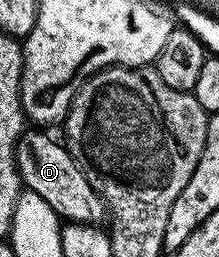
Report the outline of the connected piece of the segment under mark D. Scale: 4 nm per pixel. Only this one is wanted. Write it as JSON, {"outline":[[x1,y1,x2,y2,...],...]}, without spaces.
{"outline":[[26,131,20,136,20,142,16,144,16,166,20,172,20,180,23,188,29,193,39,195,46,199,50,207,65,222,78,225,103,226,106,221,106,206,104,200,90,187,86,175,76,165,71,153,63,144,60,145,52,137,47,137,47,132]]}

